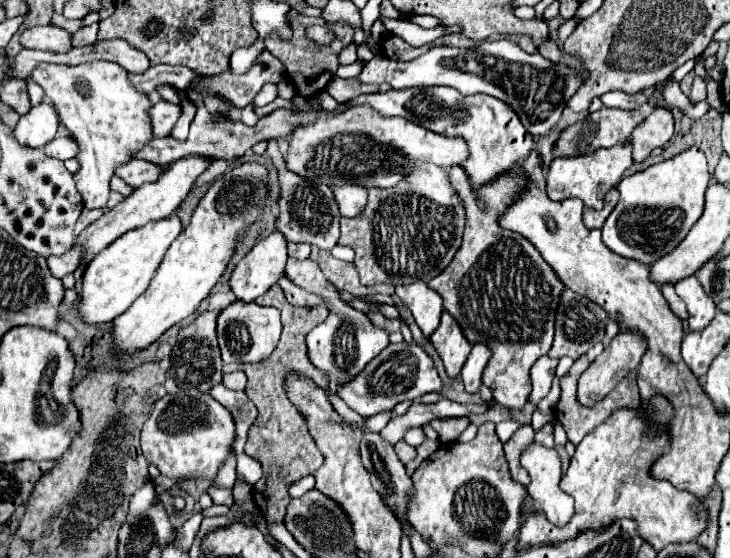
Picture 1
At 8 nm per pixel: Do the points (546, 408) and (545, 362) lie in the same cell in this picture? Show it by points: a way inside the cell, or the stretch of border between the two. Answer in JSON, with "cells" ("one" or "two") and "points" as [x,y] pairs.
{"cells":"two","points":[[538,408],[541,400],[543,400],[551,390],[553,380],[556,376]]}

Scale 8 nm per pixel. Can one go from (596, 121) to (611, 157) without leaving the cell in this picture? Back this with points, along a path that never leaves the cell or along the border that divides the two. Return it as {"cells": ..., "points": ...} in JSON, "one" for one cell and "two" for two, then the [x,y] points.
{"cells":"two","points":[[556,157],[592,154],[597,148],[612,148],[613,146],[630,142]]}

